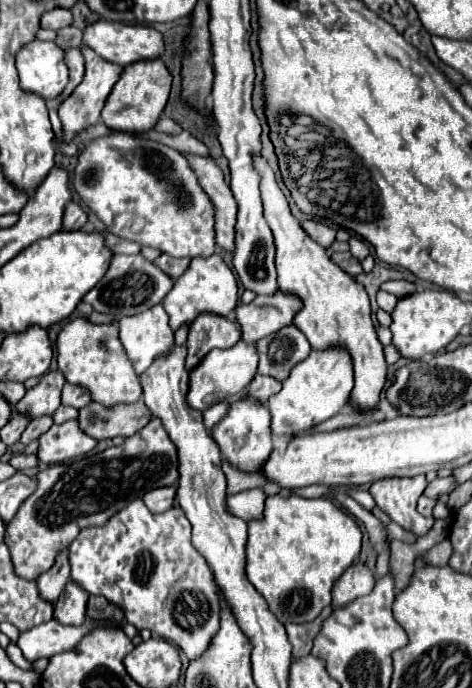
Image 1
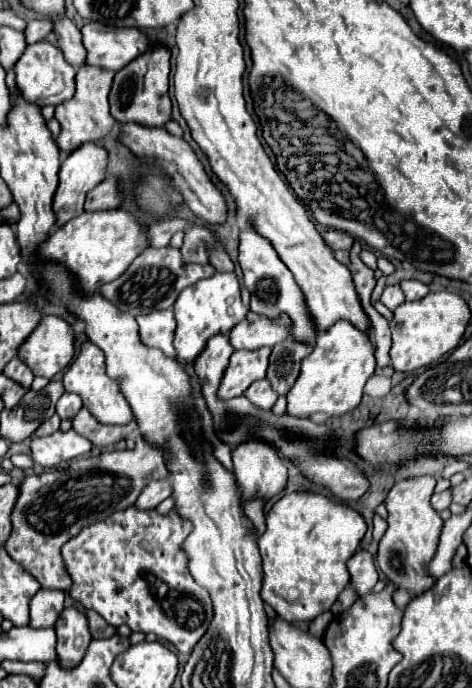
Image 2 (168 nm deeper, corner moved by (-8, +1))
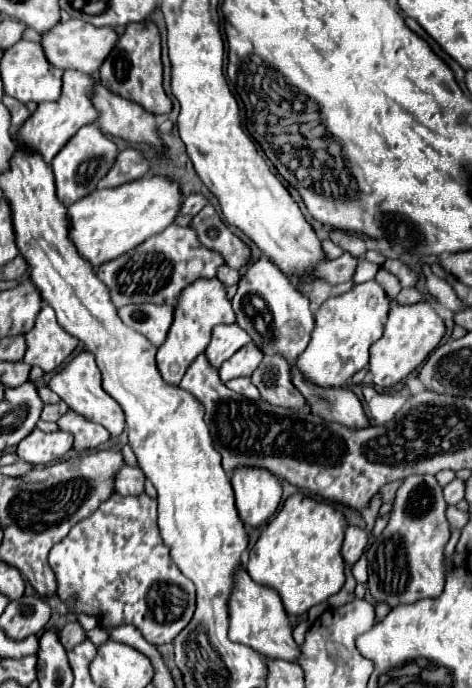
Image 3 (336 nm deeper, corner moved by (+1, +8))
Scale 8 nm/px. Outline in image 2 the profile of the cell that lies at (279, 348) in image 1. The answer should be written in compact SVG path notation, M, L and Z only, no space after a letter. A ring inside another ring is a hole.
M290 338L272 348L266 378L280 396L286 396L286 392L292 388L292 384L298 378L302 358L306 358L312 350L314 350L312 344L302 344Z

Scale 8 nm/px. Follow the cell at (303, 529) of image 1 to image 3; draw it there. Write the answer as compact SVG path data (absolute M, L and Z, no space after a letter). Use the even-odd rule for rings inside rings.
M295 493L291 495L283 507L275 513L275 517L267 523L267 527L261 531L259 541L255 543L255 553L257 559L253 559L247 569L249 575L253 577L253 581L261 583L261 585L269 585L273 589L279 591L285 611L289 615L303 615L307 613L311 607L325 603L331 595L339 593L343 583L345 583L345 563L341 557L341 543L343 543L343 531L345 531L345 517L331 505L327 503L319 503L307 495Z

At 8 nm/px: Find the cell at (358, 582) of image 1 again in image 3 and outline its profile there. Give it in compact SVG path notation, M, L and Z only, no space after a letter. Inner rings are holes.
M347 527L345 529L345 541L343 541L343 549L341 555L345 559L345 563L355 565L363 553L367 545L367 531L361 527Z

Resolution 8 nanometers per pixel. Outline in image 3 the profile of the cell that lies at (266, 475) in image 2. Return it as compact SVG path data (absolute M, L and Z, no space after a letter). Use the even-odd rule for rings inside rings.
M237 469L231 477L235 505L249 529L267 525L281 503L281 483L265 469Z

